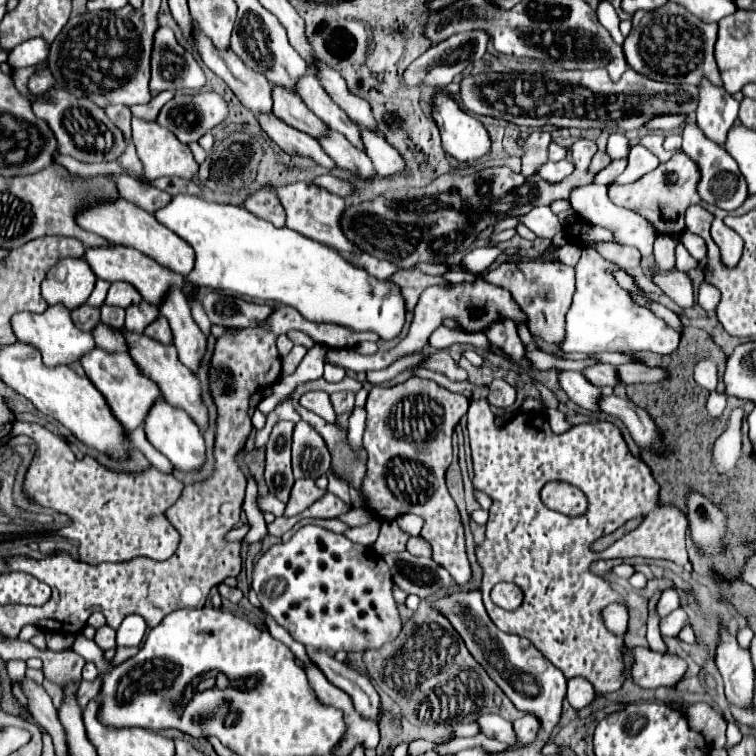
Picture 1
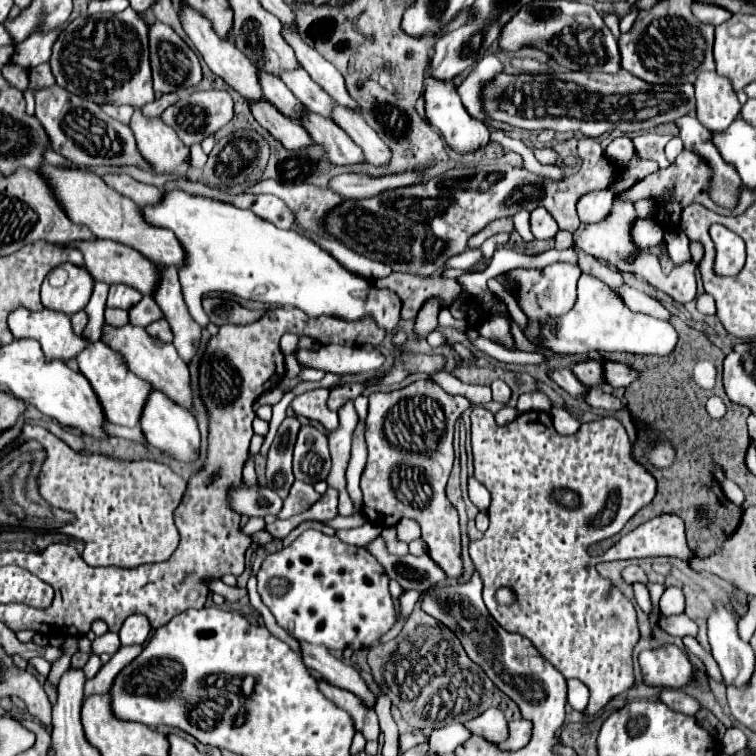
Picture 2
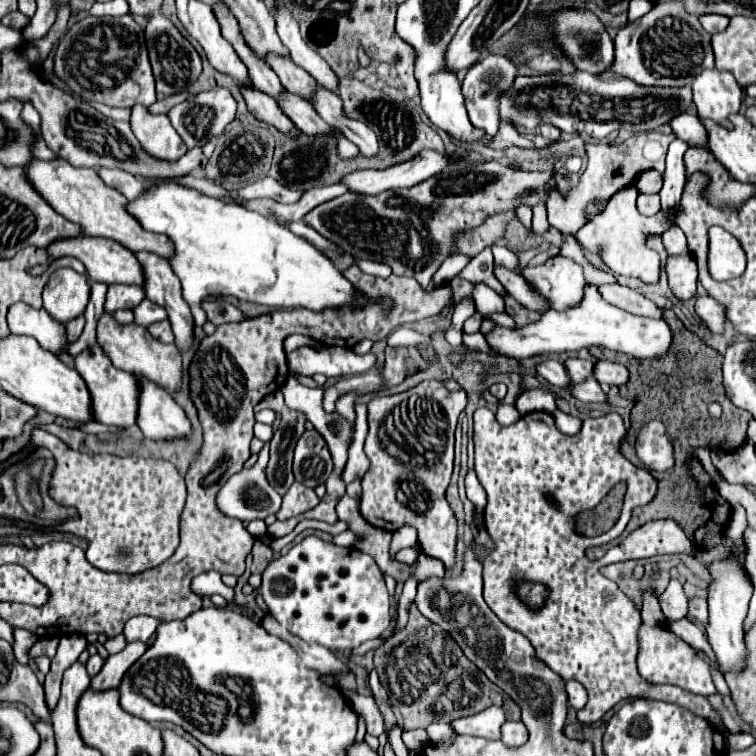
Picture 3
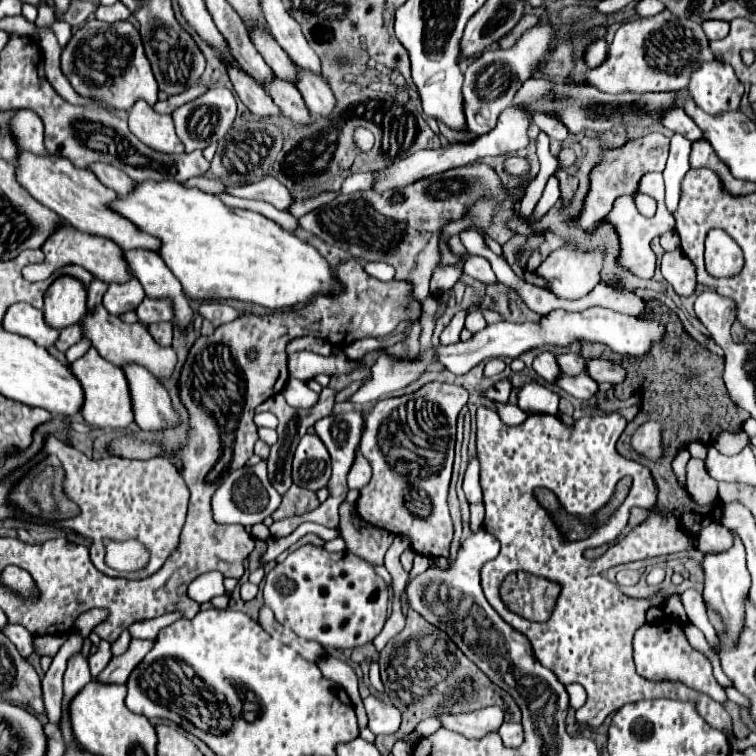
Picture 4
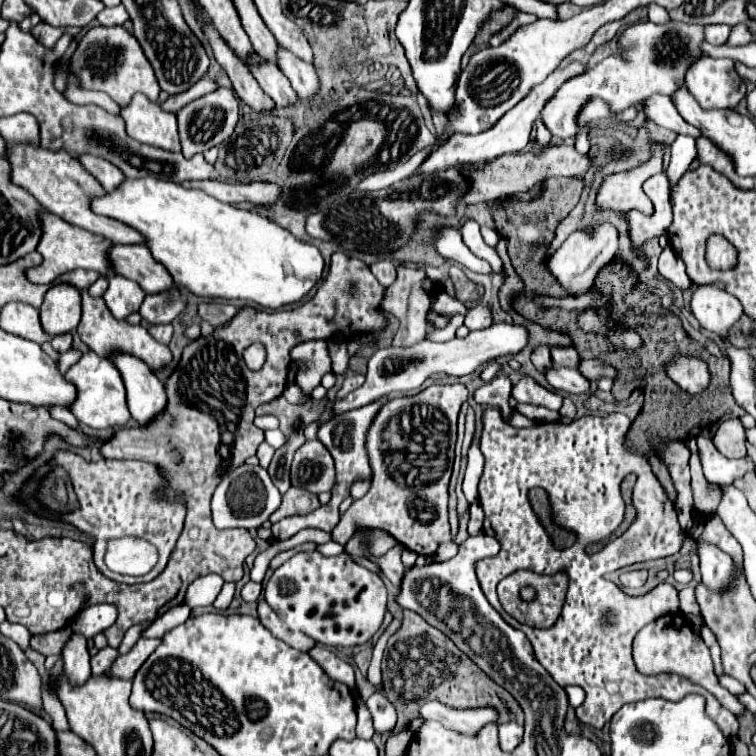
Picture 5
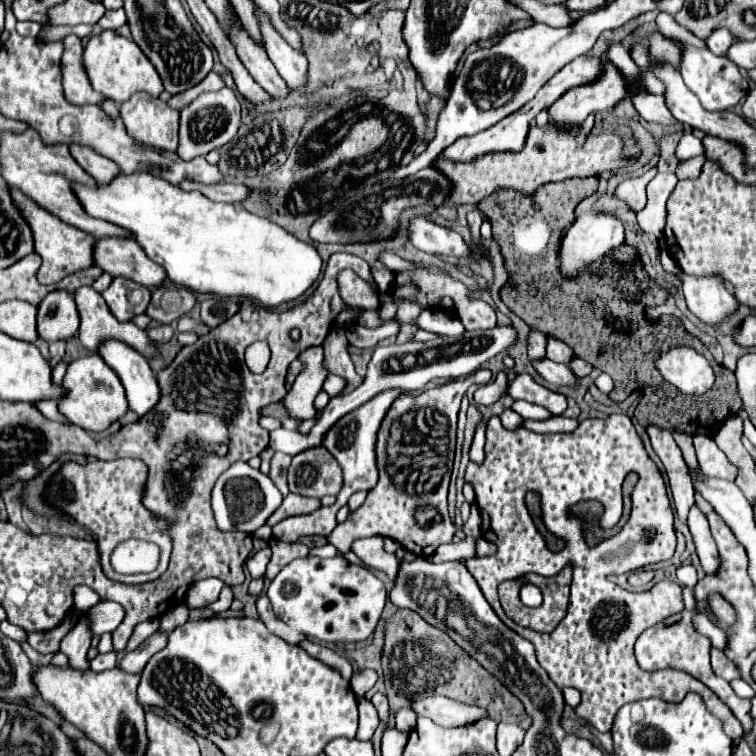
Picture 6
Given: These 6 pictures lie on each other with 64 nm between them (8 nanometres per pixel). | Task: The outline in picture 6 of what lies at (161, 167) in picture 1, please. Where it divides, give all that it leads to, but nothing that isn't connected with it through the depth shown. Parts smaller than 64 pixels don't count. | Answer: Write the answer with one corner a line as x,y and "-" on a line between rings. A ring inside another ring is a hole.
138,92
128,102
120,104
122,122
132,138
158,150
178,148
178,118
180,112
170,108
160,98

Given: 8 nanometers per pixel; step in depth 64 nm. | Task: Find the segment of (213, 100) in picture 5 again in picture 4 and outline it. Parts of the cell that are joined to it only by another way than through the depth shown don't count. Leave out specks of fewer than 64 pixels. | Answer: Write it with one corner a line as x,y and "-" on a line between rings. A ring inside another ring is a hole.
212,88
206,94
202,94
200,98
176,108
172,112
172,118
176,124
176,134
186,148
184,152
188,154
194,150
204,150
212,142
222,140
228,134
228,130
232,128
232,122
236,118
236,98
228,88

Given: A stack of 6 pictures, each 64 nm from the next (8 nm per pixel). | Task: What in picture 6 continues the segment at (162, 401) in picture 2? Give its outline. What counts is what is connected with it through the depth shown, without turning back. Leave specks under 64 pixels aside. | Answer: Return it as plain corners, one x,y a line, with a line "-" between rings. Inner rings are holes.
106,340
96,350
98,356
118,374
122,386
126,388
126,398
130,408
144,416
160,400
160,388
154,372
148,366
148,360
120,340

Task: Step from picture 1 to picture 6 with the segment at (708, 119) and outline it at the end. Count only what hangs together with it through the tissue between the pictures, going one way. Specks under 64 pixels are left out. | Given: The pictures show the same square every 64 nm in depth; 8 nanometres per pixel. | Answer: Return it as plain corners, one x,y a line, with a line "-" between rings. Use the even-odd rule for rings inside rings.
680,42
680,46
682,46
682,62
680,62
678,70
680,70
686,86
698,96
698,100
702,102
702,106
706,110
716,112
716,110
734,108
740,102
740,98
746,96
748,80
742,78
738,66
732,60
718,58
708,48
698,48
698,46
692,46
686,42

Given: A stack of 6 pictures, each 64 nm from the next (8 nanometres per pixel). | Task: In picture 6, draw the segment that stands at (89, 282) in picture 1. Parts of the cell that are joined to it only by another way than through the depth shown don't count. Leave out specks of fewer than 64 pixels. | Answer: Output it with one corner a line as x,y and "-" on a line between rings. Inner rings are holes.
66,290
48,294
38,306
38,336
46,342
68,340
78,332
80,316
74,296

